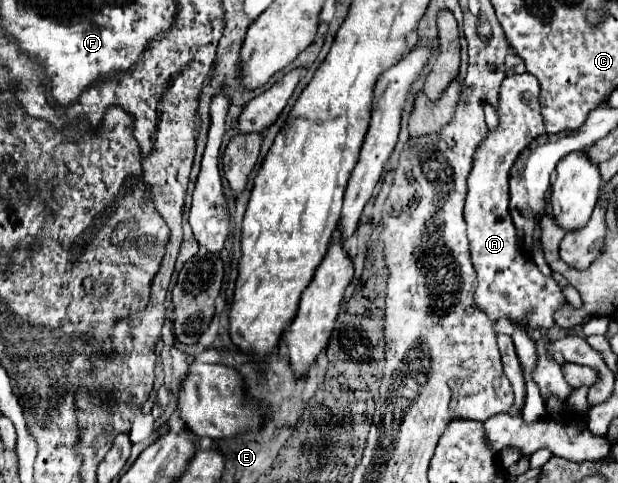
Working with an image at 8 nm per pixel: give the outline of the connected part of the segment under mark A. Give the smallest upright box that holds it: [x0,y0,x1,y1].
[464,73,566,329]

